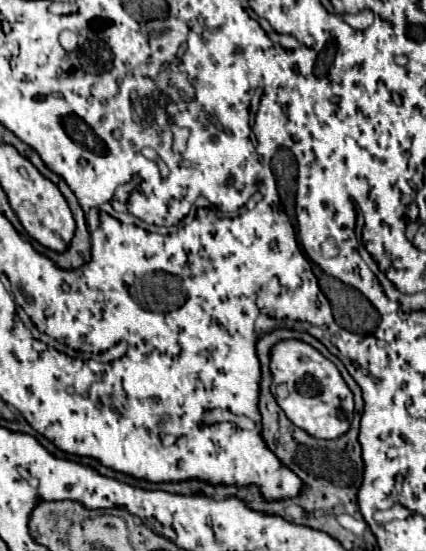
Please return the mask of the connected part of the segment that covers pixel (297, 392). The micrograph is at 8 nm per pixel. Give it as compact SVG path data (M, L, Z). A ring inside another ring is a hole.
M283 339L271 347L269 371L273 375L271 391L289 421L317 439L335 439L343 435L353 419L353 393L337 367L309 343Z

